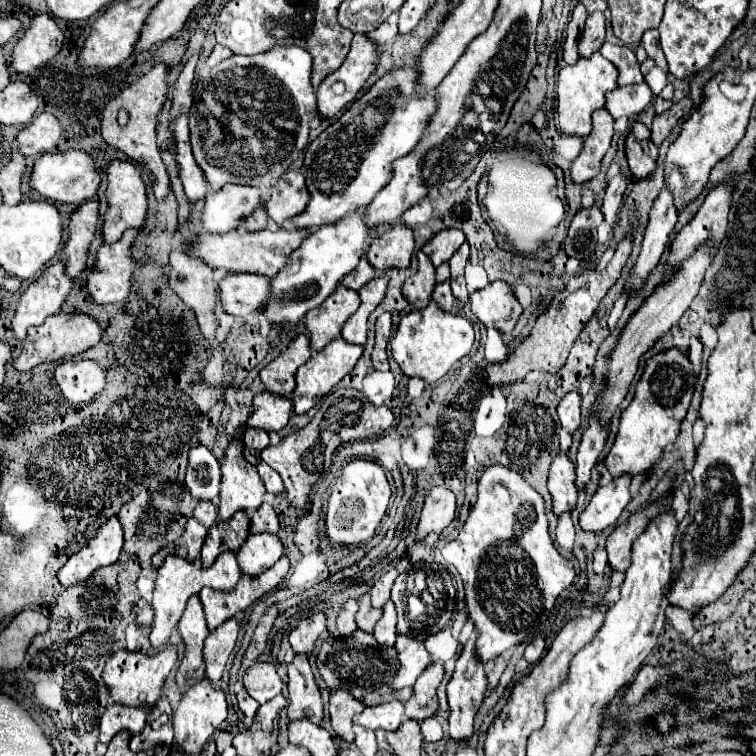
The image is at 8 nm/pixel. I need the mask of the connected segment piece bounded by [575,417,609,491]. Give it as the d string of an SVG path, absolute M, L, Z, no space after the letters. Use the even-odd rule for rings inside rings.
M589 417L589 423L583 431L581 437L581 445L577 451L577 463L575 463L575 471L577 471L577 489L583 491L591 479L591 471L597 465L597 459L605 447L605 439L607 439L609 429L603 427L595 417Z

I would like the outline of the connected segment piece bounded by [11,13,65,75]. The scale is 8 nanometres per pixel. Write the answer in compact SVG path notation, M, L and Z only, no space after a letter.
M43 13L31 21L29 31L13 47L11 65L19 73L31 73L33 69L51 61L63 47L63 31L51 15Z

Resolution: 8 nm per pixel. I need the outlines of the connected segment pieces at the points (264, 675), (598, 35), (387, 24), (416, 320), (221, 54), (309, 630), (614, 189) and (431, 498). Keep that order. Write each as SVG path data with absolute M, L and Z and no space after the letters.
M255 661L245 671L243 685L257 703L267 703L269 699L273 699L283 691L283 681L277 675L275 665L267 661Z
M595 11L587 17L585 29L579 39L579 55L591 57L599 47L605 43L605 15L601 11Z
M397 13L389 15L383 25L379 25L379 29L373 29L371 33L367 33L367 37L371 37L371 41L379 41L379 45L387 45L389 41L393 41L397 35Z
M431 301L425 309L411 311L405 317L401 317L397 333L391 341L391 355L407 377L419 377L427 385L431 385L471 351L473 341L475 333L465 317L445 313L437 307L435 301Z
M215 45L213 53L211 53L209 59L207 59L207 65L209 65L209 67L215 67L215 65L221 63L223 59L227 59L229 55L231 55L231 51L227 51L227 47L223 47L223 45Z
M323 611L315 613L307 619L301 619L299 625L289 635L289 643L291 643L293 651L295 653L311 653L317 637L325 631L325 621L327 621L327 615Z
M617 175L605 189L605 195L603 195L603 203L601 203L601 211L605 215L605 223L607 225L615 225L617 221L617 213L619 213L619 207L621 207L621 201L623 201L623 193L625 193L625 177L623 175Z
M433 487L431 493L425 499L419 527L417 527L417 539L427 537L431 531L441 533L453 519L455 519L455 495L447 487Z

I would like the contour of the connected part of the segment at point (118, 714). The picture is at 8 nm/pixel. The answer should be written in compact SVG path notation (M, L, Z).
M113 703L101 717L99 743L107 745L119 731L129 731L131 735L141 733L145 729L145 723L147 723L147 713L143 709Z

